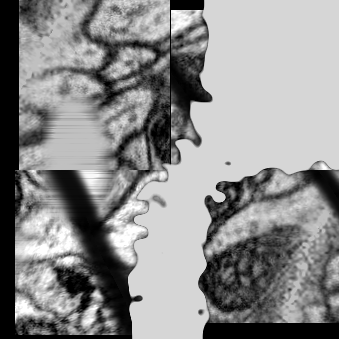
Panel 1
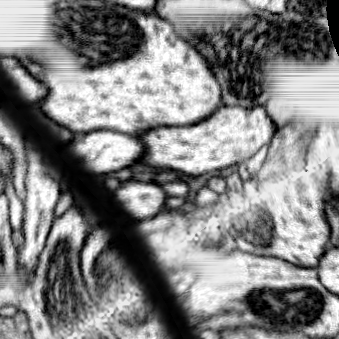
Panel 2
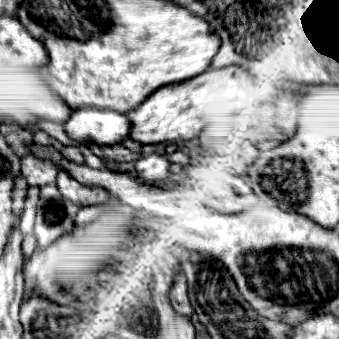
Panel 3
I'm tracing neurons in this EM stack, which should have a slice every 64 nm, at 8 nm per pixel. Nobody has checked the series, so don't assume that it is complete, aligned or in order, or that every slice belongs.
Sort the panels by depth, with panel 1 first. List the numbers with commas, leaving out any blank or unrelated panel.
1, 3, 2

